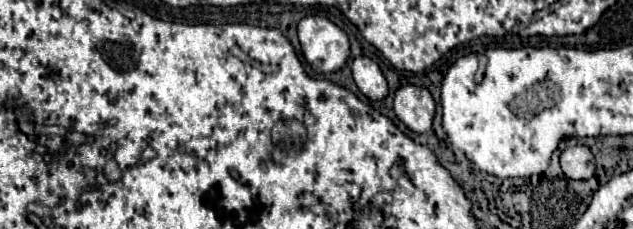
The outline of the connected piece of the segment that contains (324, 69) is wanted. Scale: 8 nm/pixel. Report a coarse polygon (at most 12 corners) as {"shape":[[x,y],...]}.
{"shape":[[304,17],[298,39],[316,73],[342,69],[346,33],[324,17]]}

